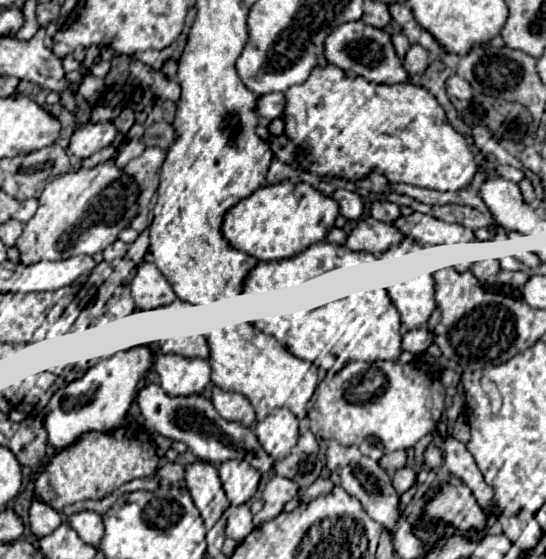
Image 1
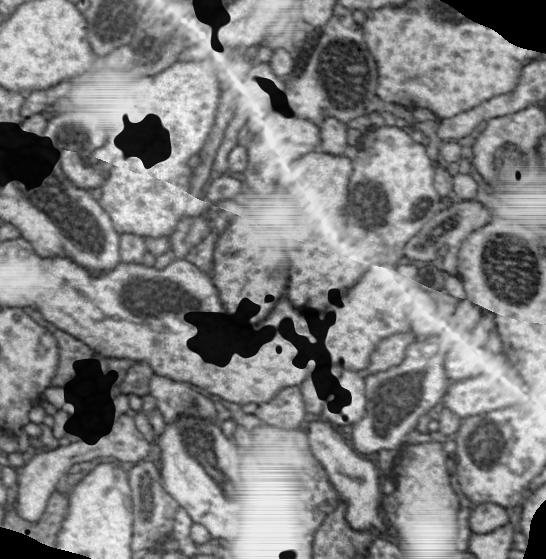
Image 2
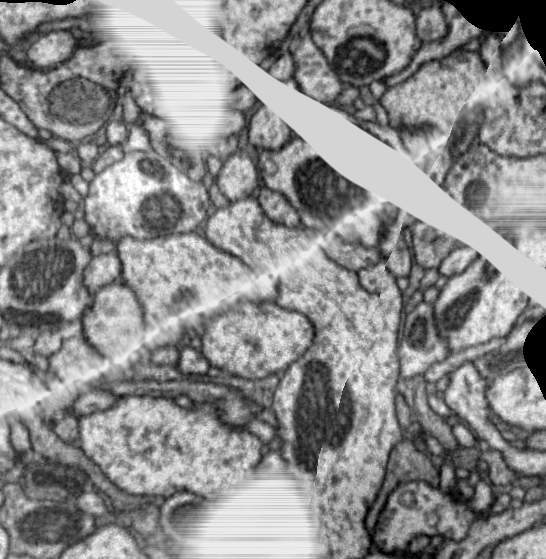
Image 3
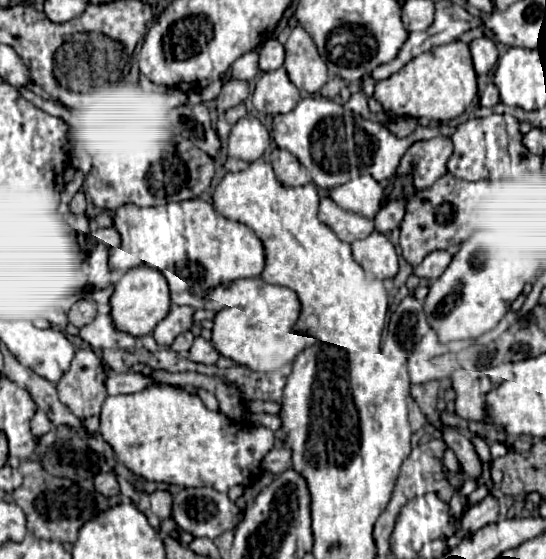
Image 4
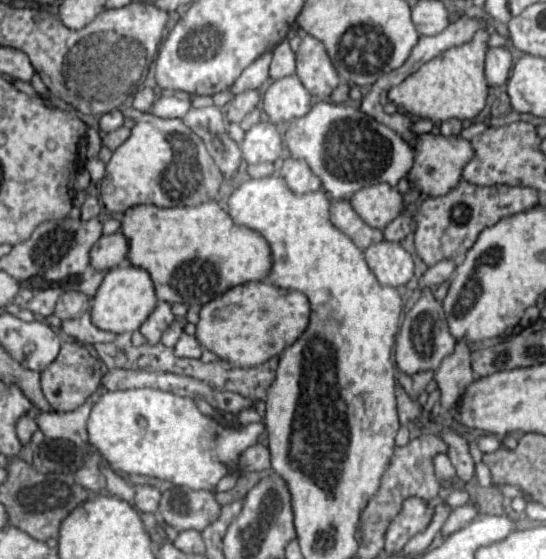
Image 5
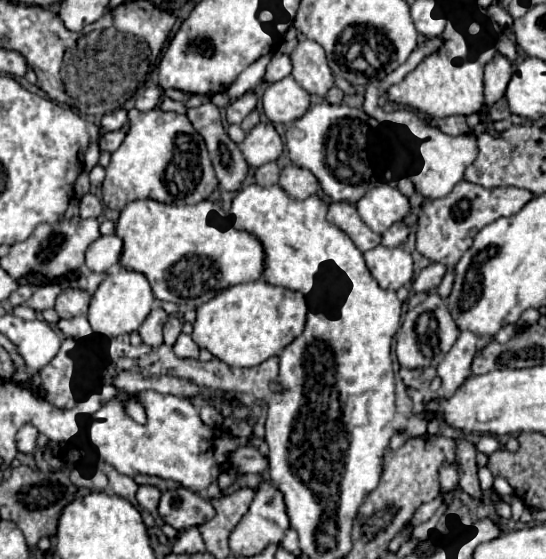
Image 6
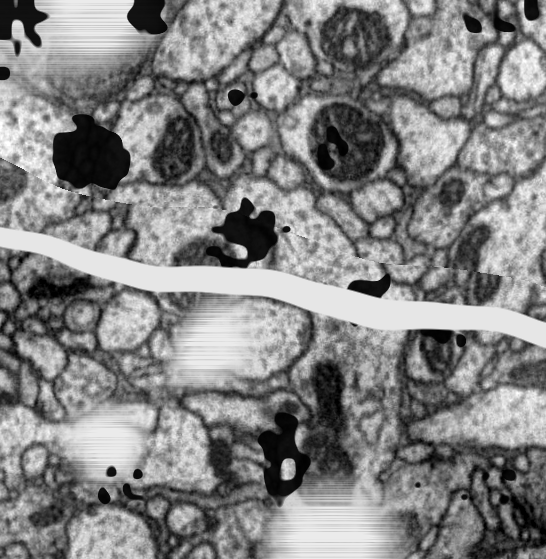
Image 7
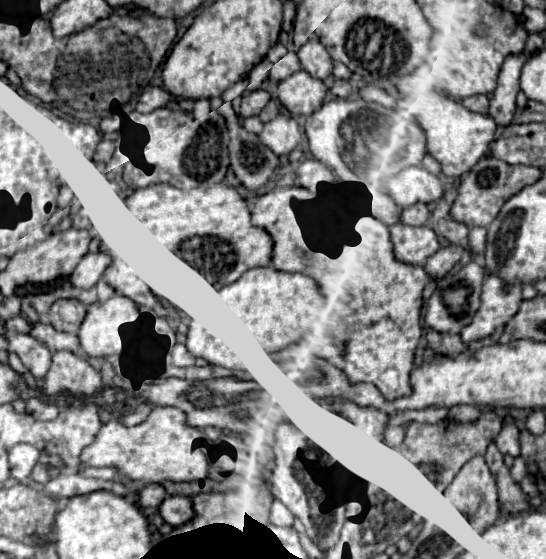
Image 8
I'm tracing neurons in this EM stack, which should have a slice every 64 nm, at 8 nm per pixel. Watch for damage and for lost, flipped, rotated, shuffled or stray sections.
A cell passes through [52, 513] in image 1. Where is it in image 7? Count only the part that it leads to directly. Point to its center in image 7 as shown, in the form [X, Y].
[486, 67]

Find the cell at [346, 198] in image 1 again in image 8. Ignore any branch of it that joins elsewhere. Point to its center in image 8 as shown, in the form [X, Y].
[181, 358]

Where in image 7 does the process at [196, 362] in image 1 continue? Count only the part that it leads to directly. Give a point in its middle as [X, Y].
[382, 198]

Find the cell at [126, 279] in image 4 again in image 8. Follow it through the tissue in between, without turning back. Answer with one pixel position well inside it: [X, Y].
[110, 326]

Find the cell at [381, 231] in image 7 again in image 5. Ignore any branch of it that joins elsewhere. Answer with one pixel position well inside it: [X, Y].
[397, 231]

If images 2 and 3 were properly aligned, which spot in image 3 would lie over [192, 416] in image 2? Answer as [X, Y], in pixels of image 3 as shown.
[426, 332]

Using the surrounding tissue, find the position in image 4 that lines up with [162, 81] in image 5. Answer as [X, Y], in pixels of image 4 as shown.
[149, 77]

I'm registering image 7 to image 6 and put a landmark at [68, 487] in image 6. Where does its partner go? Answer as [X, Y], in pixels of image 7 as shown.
[77, 503]

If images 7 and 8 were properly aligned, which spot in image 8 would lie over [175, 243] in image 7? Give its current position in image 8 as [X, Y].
[180, 239]

